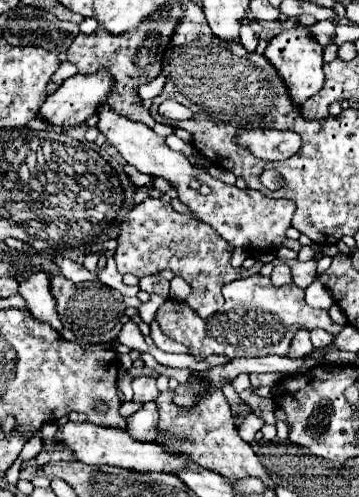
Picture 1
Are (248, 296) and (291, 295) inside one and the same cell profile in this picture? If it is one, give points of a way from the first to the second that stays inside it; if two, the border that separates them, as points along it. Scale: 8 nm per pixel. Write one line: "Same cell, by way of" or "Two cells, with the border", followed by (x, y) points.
Same cell, by way of (248, 301)

